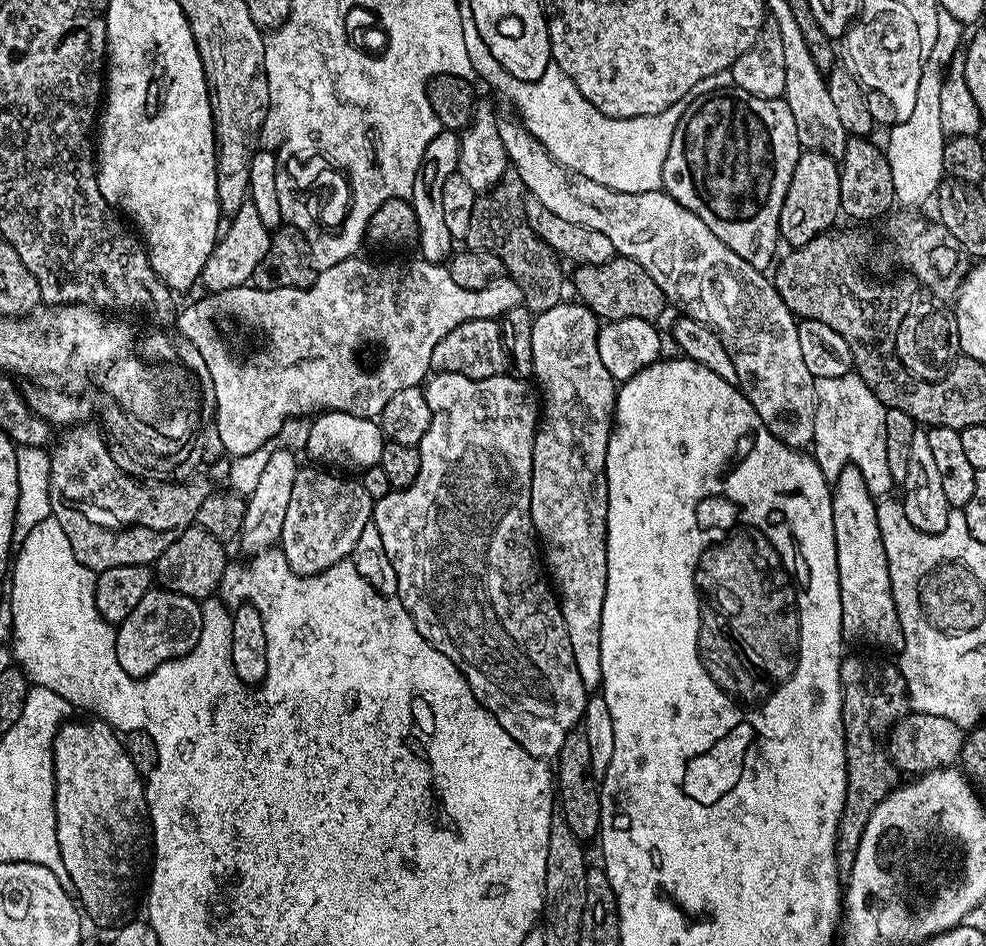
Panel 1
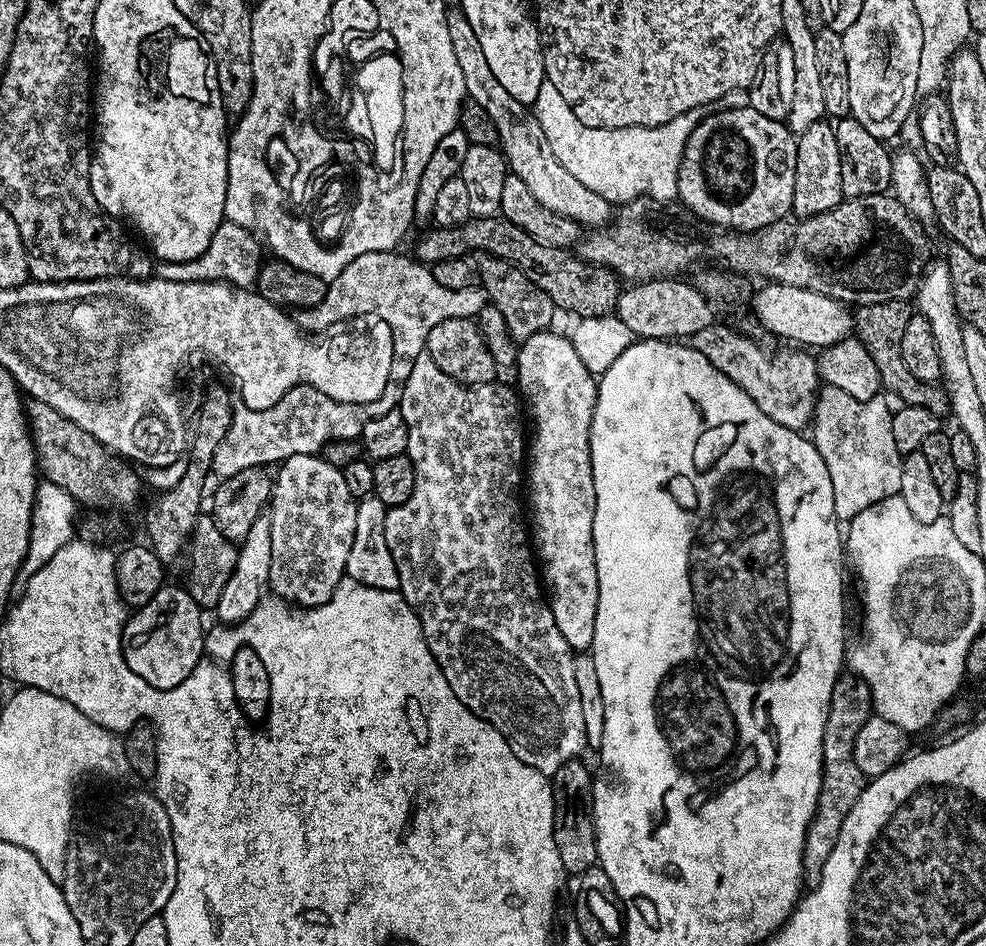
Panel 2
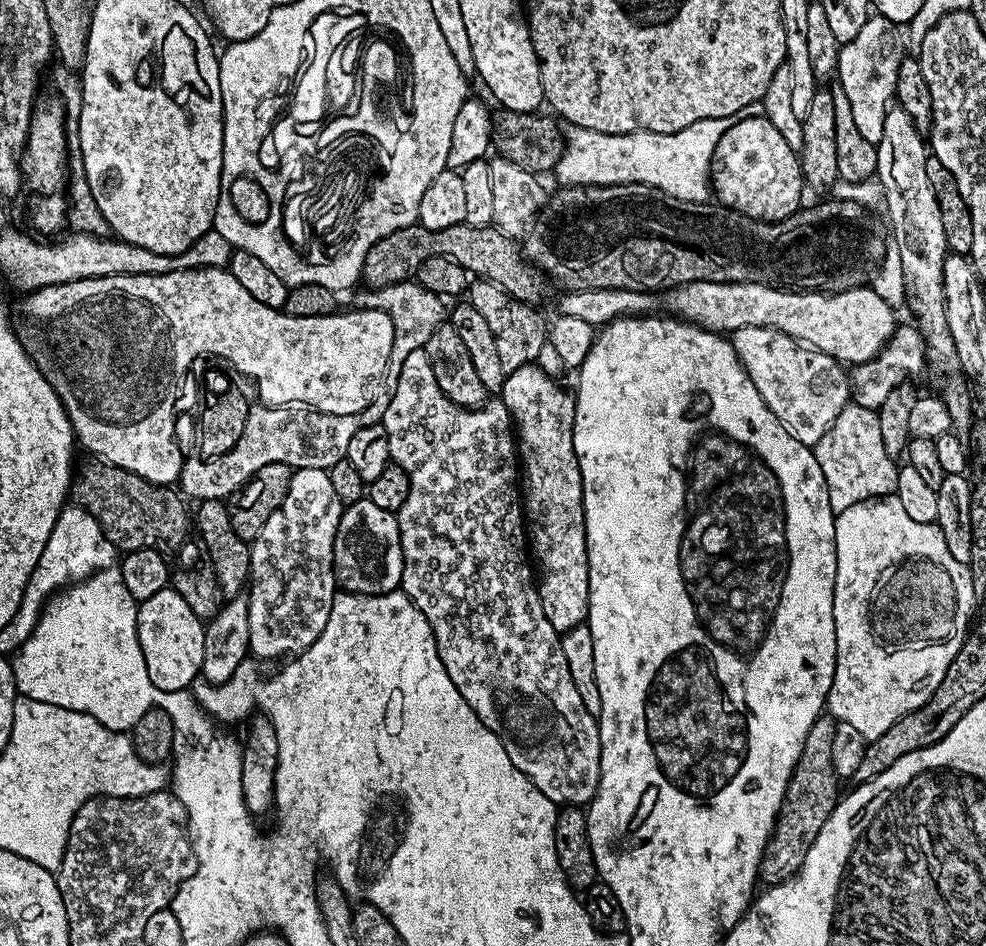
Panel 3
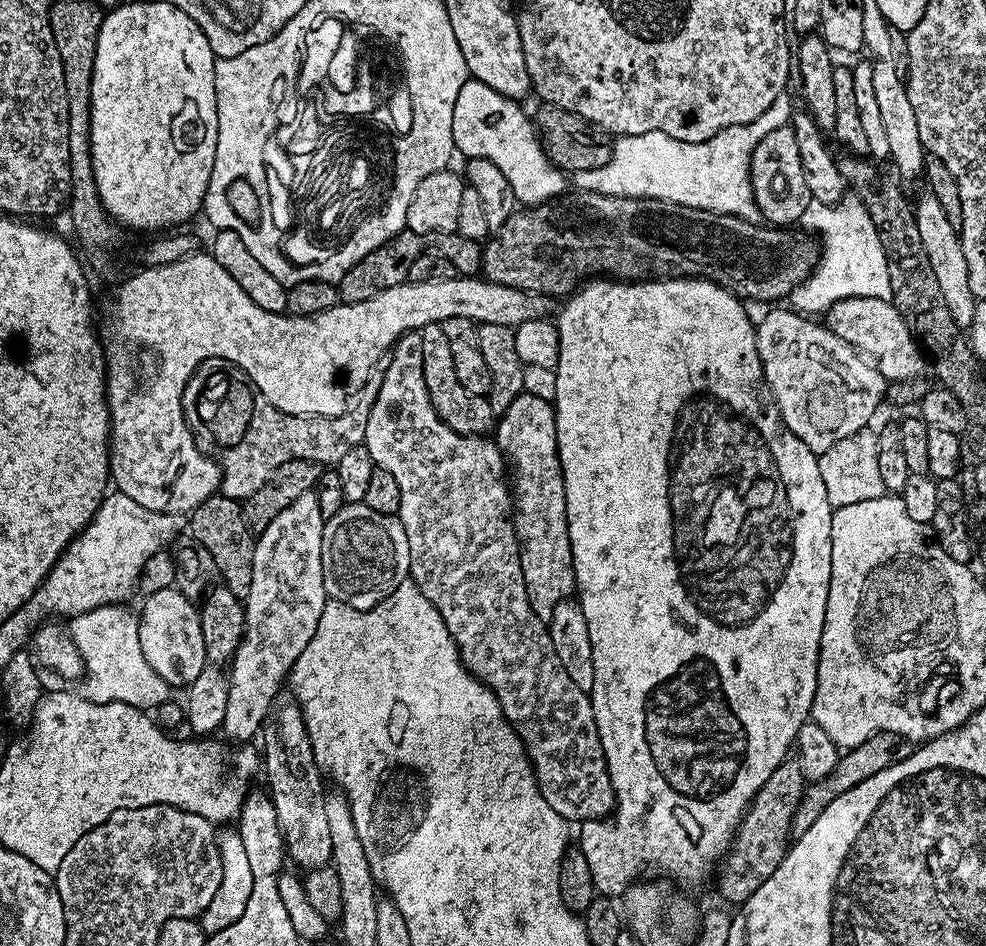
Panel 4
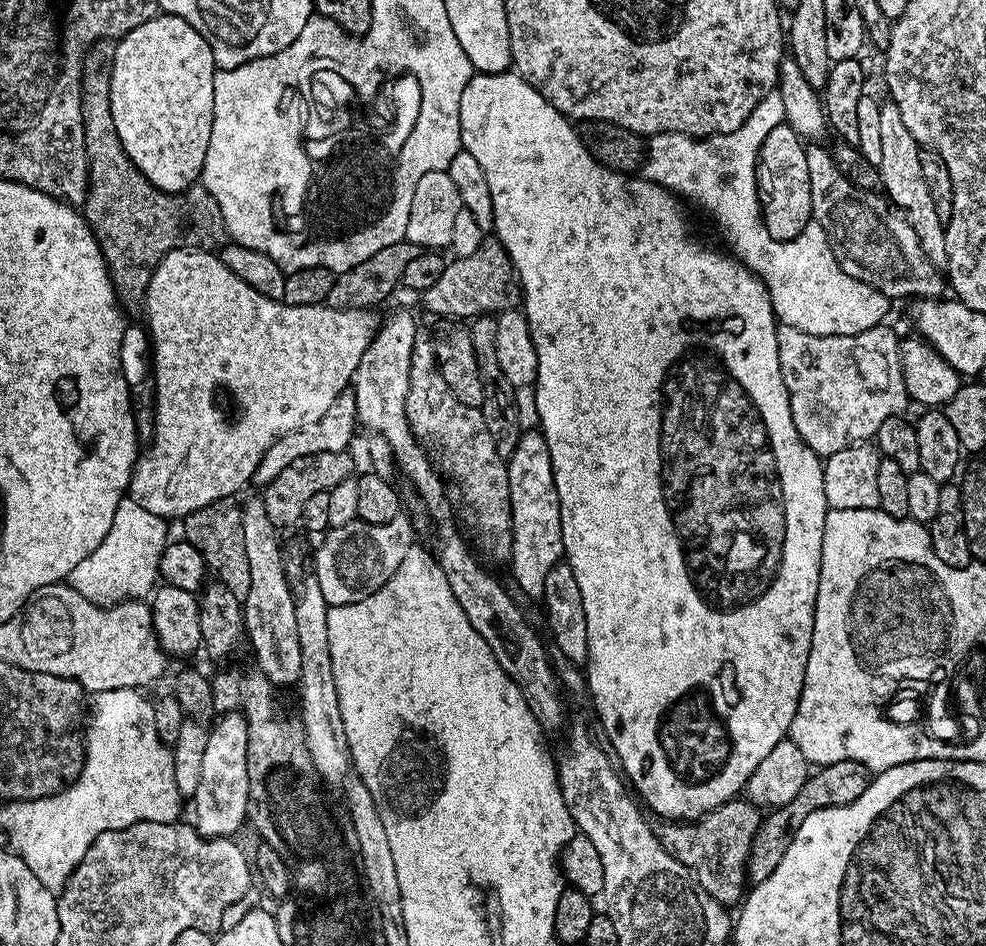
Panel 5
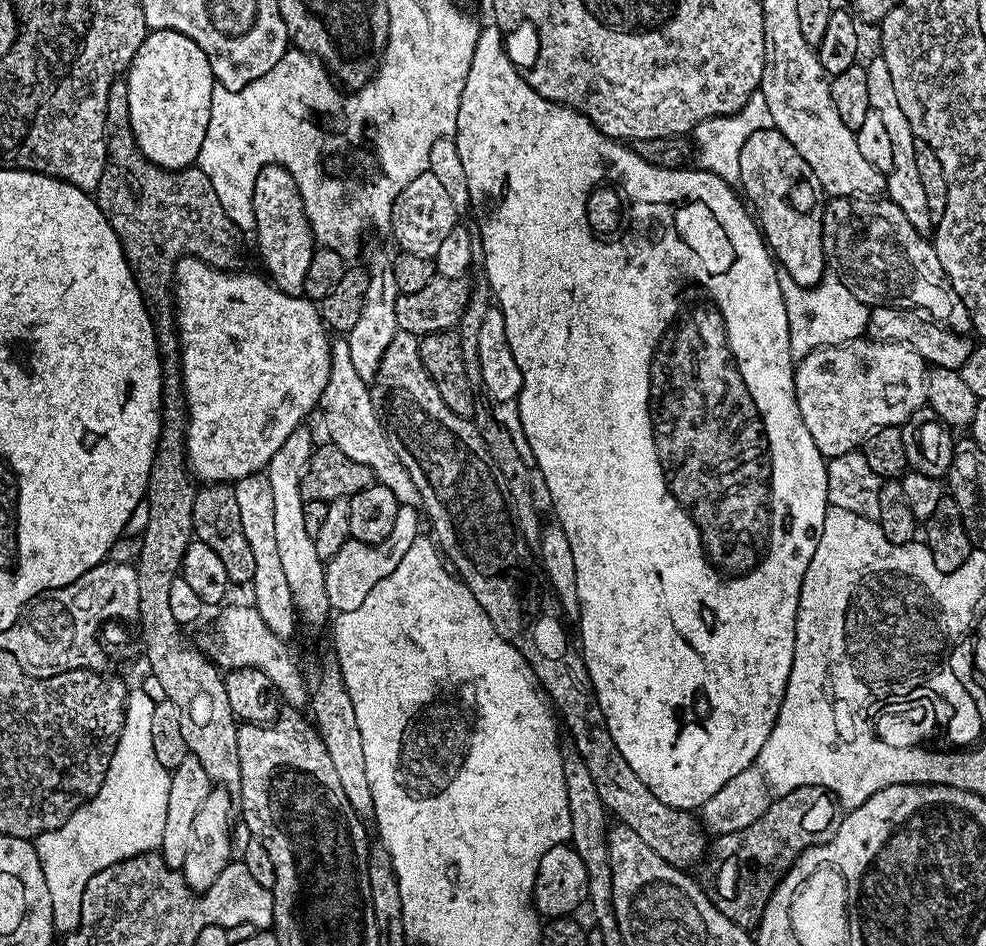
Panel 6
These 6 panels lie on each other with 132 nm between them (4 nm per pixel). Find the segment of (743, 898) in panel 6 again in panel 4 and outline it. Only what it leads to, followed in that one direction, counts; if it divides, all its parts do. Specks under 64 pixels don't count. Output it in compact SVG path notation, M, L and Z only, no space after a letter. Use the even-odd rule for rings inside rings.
M889 730L873 732L870 738L859 741L854 747L847 749L837 759L834 770L830 770L830 774L826 774L826 778L813 780L805 787L804 797L798 802L798 810L794 810L792 836L798 837L806 834L806 830L810 830L810 826L814 826L814 822L818 822L822 810L826 810L826 806L830 806L830 802L834 802L834 798L846 794L846 790L854 790L854 786L858 786L858 782L866 782L866 778L874 778L874 774L889 768L890 765L896 763L898 758L907 756L910 748L909 745L904 744L907 743L901 742Z

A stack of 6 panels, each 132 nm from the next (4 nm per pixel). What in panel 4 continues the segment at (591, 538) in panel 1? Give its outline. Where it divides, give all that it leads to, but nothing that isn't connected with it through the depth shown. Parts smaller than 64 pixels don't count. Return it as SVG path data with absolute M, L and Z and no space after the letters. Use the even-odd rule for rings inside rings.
M531 390L520 393L504 412L499 413L494 424L494 439L510 469L510 480L514 485L514 515L516 540L520 544L522 578L526 582L526 594L534 614L542 621L548 621L554 614L558 602L569 599L576 592L574 558L570 550L570 534L566 518L566 486L562 478L562 466L558 458L558 438L556 437L556 410L551 399L535 396Z

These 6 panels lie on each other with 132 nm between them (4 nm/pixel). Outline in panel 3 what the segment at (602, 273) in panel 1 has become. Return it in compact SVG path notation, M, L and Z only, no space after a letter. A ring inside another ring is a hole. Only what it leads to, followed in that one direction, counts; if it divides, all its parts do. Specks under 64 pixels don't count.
M419 222L386 234L370 250L364 259L362 280L368 288L385 288L403 280L411 280L426 258L445 256L454 258L473 277L493 280L521 302L536 302L544 292L546 280L527 259L522 258L522 248L513 237L502 234L494 226L459 224L446 226L446 230L426 230Z

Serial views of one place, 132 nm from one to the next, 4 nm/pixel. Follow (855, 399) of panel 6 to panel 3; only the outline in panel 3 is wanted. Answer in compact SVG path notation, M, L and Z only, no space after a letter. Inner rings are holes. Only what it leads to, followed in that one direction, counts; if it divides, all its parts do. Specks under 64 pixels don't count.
M746 326L731 333L730 339L750 382L758 386L758 394L762 394L766 406L770 406L772 413L796 435L798 442L815 446L822 434L826 434L826 430L834 426L834 418L840 417L842 410L850 402L850 376L845 365L830 354L801 344L799 340L782 330L766 326Z

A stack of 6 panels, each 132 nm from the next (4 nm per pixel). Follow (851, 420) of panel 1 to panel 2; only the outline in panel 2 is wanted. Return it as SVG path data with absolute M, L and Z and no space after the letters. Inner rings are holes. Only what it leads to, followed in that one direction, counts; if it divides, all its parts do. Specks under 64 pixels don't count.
M827 386L816 393L810 439L818 454L822 454L826 470L830 470L837 521L853 520L866 510L866 506L874 506L874 502L882 502L882 498L900 494L904 456L890 434L890 407L887 402L883 395L872 400L859 400L846 394L846 390Z

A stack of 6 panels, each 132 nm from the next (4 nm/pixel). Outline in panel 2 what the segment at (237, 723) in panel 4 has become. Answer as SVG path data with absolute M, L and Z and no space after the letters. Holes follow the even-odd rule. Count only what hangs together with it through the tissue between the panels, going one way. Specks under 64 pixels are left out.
M294 454L286 458L279 465L275 473L272 486L272 499L270 501L270 515L272 522L270 524L270 578L268 579L269 589L280 599L288 601L293 606L301 608L317 608L319 604L324 604L334 594L338 582L344 579L346 575L346 558L350 554L350 546L354 546L354 518L356 517L357 497L350 494L350 489L346 486L346 478L343 471L337 465L329 462L323 455L317 454Z

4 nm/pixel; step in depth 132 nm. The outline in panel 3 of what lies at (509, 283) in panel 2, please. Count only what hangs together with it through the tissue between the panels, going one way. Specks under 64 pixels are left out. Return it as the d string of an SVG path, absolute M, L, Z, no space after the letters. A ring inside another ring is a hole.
M476 278L471 281L466 293L467 299L486 318L490 330L494 330L494 346L498 346L498 358L505 373L518 370L522 366L539 361L540 351L546 348L546 320L535 312L535 307L511 296L505 288L493 282Z

